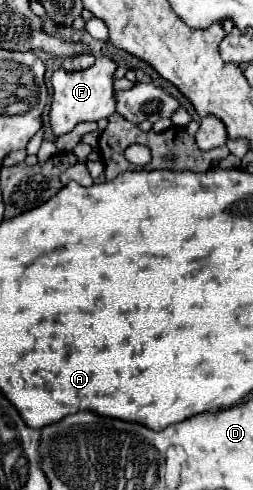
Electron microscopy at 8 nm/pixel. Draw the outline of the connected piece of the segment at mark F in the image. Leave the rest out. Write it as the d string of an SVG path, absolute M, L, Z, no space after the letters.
M98 58L88 70L66 72L58 68L52 72L52 106L50 106L50 126L54 136L64 136L74 130L80 122L98 122L100 118L108 118L116 112L114 100L114 84L112 76L116 70L116 62L110 58Z

